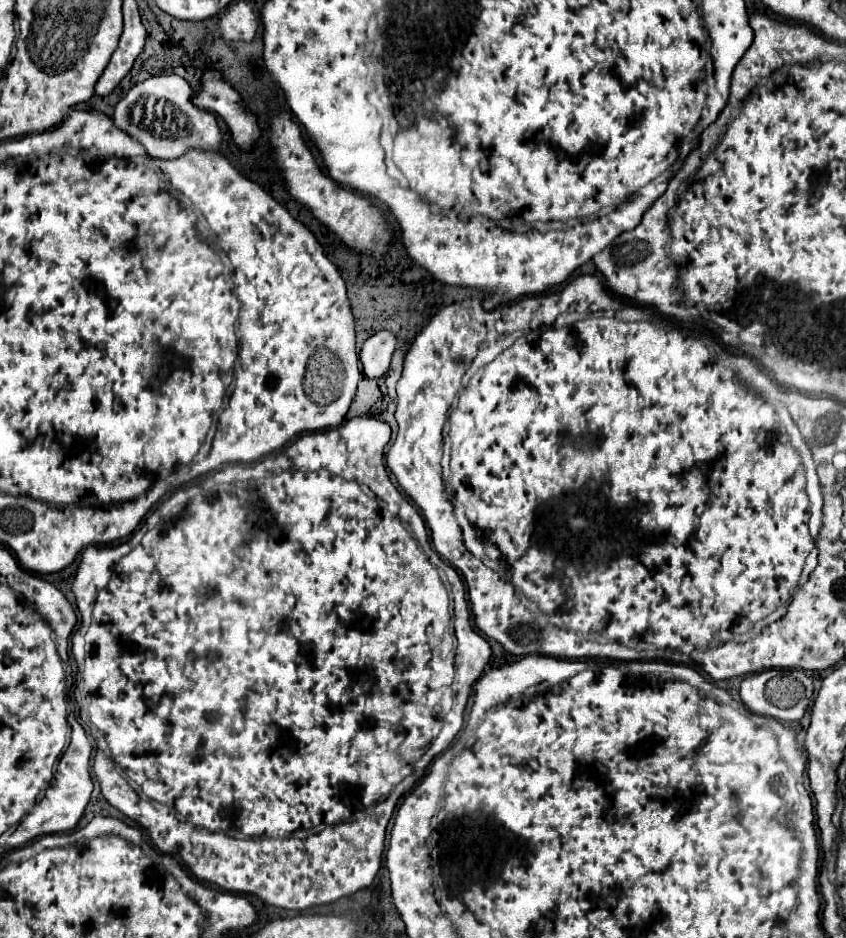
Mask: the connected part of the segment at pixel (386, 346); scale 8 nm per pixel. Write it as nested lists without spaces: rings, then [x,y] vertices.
[[[381,330],[373,334],[369,340],[365,340],[359,360],[363,364],[363,374],[373,380],[383,376],[383,372],[389,368],[391,356],[395,350],[395,334],[389,330]]]

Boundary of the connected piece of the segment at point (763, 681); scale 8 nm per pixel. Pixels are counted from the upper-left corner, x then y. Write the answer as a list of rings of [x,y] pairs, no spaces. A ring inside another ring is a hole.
[[[765,670],[745,676],[741,682],[741,702],[759,716],[771,716],[783,722],[797,722],[803,718],[813,698],[813,682],[803,670]]]

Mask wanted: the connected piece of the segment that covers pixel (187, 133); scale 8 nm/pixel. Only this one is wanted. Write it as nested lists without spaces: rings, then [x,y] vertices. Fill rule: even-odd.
[[[151,76],[129,90],[129,94],[115,106],[113,114],[115,126],[125,130],[133,140],[137,140],[151,158],[173,160],[183,156],[187,150],[211,150],[219,152],[221,130],[217,126],[215,114],[199,110],[193,104],[193,90],[181,76]],[[157,120],[157,132],[153,124]]]

